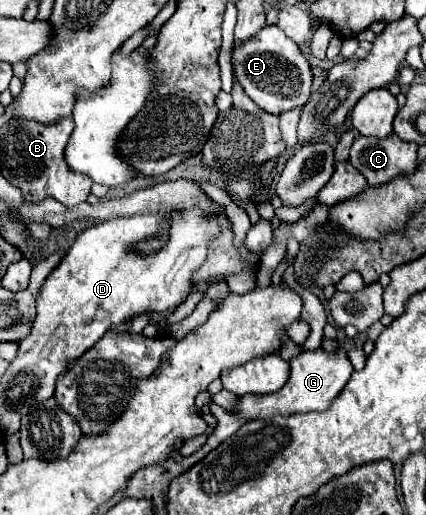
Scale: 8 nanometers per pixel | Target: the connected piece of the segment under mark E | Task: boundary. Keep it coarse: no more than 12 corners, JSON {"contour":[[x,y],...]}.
{"contour":[[266,23],[232,47],[232,71],[266,113],[306,105],[312,71]]}

